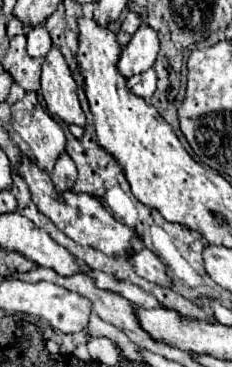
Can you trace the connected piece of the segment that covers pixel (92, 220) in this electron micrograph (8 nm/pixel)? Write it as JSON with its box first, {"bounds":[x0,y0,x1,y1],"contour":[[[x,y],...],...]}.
{"bounds":[19,156,135,256],"contour":[[[23,156],[21,162],[19,162],[19,176],[27,182],[29,190],[31,190],[31,198],[35,202],[35,206],[39,208],[39,212],[43,212],[47,218],[51,218],[51,222],[61,230],[65,232],[71,240],[75,240],[77,244],[81,246],[91,246],[91,248],[97,248],[101,250],[103,254],[107,256],[113,256],[113,254],[121,254],[121,256],[127,256],[131,252],[131,246],[129,246],[129,240],[135,236],[133,228],[129,228],[127,224],[115,220],[111,216],[111,212],[95,198],[95,196],[89,196],[89,194],[75,194],[71,190],[63,192],[63,194],[57,194],[57,190],[53,188],[53,182],[49,178],[49,174],[45,170],[41,170],[31,158]]]}

